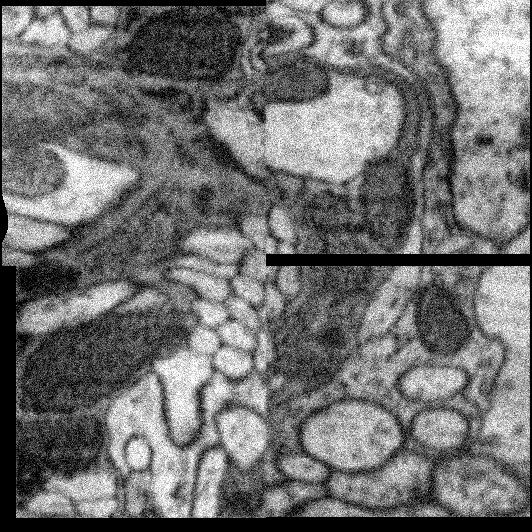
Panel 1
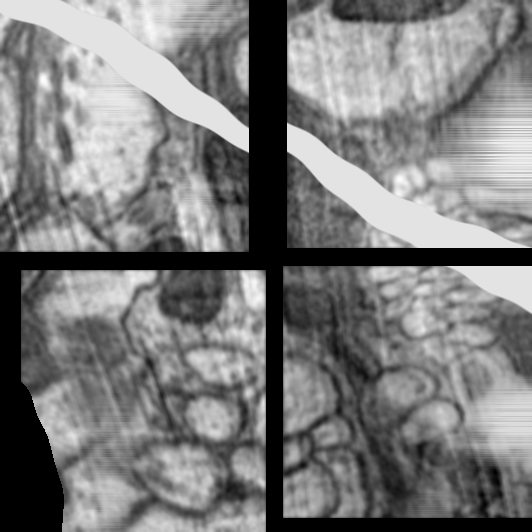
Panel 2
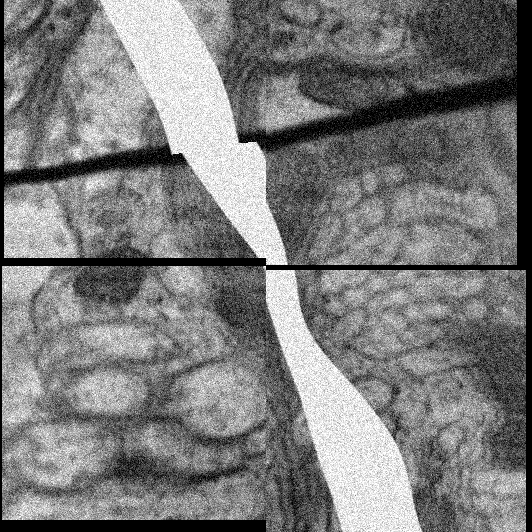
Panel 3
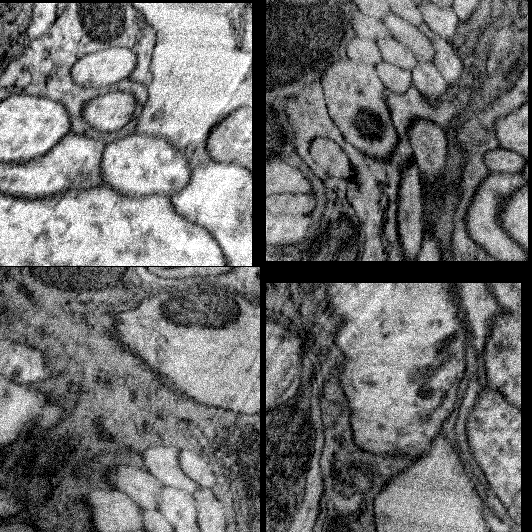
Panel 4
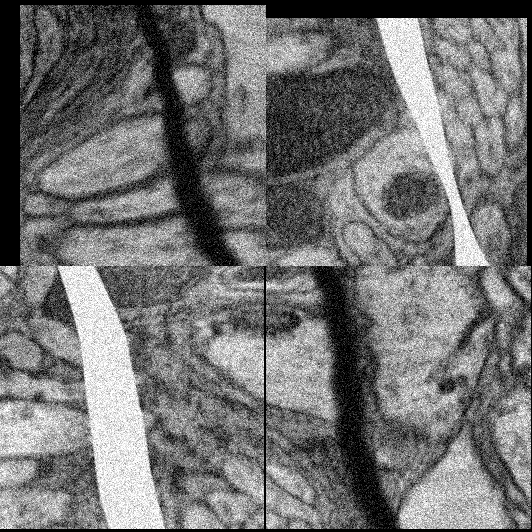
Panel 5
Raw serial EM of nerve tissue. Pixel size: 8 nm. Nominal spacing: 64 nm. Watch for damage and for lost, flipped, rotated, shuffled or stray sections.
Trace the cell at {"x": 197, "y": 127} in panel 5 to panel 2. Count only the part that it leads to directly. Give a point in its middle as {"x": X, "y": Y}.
{"x": 213, "y": 421}

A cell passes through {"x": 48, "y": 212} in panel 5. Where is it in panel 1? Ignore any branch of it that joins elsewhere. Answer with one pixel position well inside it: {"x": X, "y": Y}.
{"x": 298, "y": 466}

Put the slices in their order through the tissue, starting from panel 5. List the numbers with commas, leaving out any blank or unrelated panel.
5, 4, 1, 3, 2

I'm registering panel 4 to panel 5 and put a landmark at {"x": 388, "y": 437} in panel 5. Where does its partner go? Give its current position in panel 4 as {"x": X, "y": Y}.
{"x": 367, "y": 425}

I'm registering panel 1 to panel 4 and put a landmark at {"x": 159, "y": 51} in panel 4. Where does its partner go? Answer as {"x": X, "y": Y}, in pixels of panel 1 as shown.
{"x": 500, "y": 378}

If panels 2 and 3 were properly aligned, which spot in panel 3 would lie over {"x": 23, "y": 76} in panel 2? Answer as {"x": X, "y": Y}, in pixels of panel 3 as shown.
{"x": 42, "y": 118}

